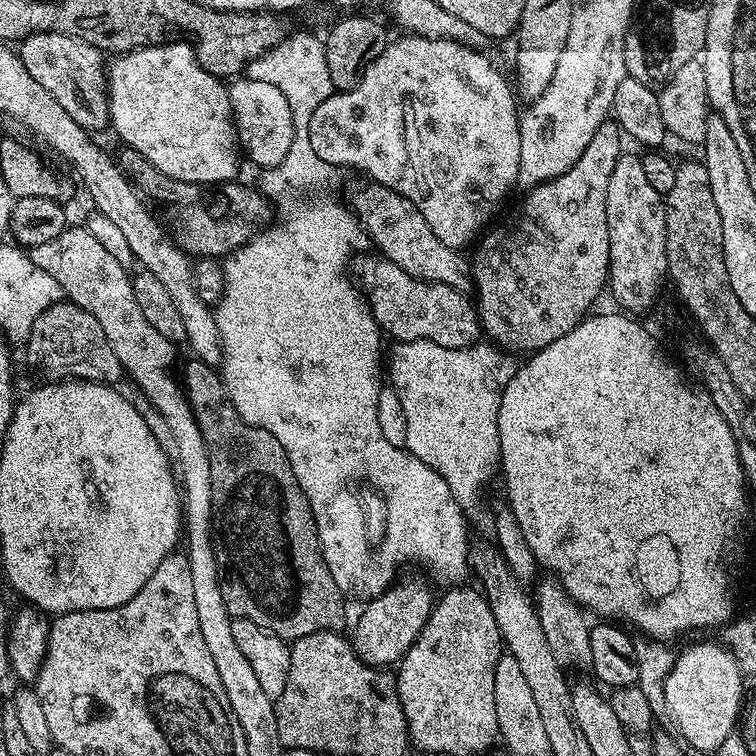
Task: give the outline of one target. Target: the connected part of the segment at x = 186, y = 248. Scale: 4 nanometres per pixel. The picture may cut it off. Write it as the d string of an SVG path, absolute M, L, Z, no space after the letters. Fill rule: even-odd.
M232 182L223 189L216 204L204 208L203 203L186 204L170 224L170 235L183 252L192 258L223 258L236 248L250 242L274 220L274 208L267 196L255 187L247 188L241 182Z

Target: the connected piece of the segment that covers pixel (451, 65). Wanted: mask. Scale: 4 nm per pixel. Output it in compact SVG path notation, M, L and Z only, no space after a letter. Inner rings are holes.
M404 34L401 37L401 40L396 40L393 44L391 41L384 47L382 54L378 58L374 58L374 62L368 65L368 69L364 71L362 78L350 91L333 91L332 95L327 96L323 103L314 110L314 114L310 114L310 122L308 123L310 146L314 150L314 154L318 154L318 158L322 158L322 162L333 166L345 164L348 168L357 168L358 171L365 172L368 175L367 179L369 181L386 186L390 190L402 194L402 198L414 202L414 206L418 206L418 214L422 214L422 218L426 218L430 230L434 230L434 234L438 234L438 238L442 238L442 242L446 246L464 250L467 249L468 243L471 245L485 231L484 223L495 214L496 207L504 200L504 195L512 187L514 189L517 187L518 166L522 154L522 146L520 145L521 113L518 108L516 112L518 100L514 95L514 88L509 77L507 80L483 56L485 54L483 51L467 44L461 44L460 41L454 39L435 40L434 38L413 34Z

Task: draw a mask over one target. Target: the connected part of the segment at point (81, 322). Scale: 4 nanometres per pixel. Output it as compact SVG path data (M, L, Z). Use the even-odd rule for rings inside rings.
M61 302L42 310L42 314L34 318L34 326L30 326L27 348L29 366L49 381L89 380L109 386L121 383L118 354L110 350L110 342L106 342L106 333L102 331L102 326L98 326L98 318L94 318L94 314L86 314L86 310L77 304Z

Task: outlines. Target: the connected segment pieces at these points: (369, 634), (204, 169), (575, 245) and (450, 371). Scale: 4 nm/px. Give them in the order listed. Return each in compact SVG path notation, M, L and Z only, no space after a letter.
M420 575L421 577L403 576L399 577L395 586L390 586L380 596L372 597L361 607L364 609L361 610L360 617L356 620L356 629L350 632L352 648L366 664L399 665L406 650L410 650L410 646L418 638L418 634L422 634L422 626L426 626L426 622L430 618L434 603L433 585L423 575Z
M169 42L166 44L154 44L147 48L136 48L132 52L126 52L115 57L116 60L107 65L106 83L108 86L108 114L110 117L111 131L116 131L124 139L123 143L132 148L138 154L142 154L144 160L148 160L155 168L162 170L172 180L181 180L182 182L194 182L201 186L207 184L227 185L235 181L240 172L240 158L242 160L242 149L237 141L236 123L232 117L232 108L228 89L222 83L221 77L211 76L201 64L196 63L196 51L192 45L187 42Z
M615 122L600 124L598 130L594 130L594 138L590 138L590 146L582 150L582 158L578 158L566 174L558 174L558 178L550 178L527 189L525 196L528 197L520 208L520 216L492 233L489 231L475 245L476 257L473 255L470 260L476 292L474 303L483 335L489 336L493 345L509 353L537 352L562 338L562 334L570 334L570 330L593 311L592 303L599 298L600 291L605 291L608 282L610 238L606 222L606 190L614 162L622 155L620 140L622 133Z
M402 340L391 346L388 376L404 415L407 451L446 478L452 492L474 495L487 476L497 473L500 462L500 403L513 374L511 367L504 368L505 353L496 346L447 348L425 340Z

